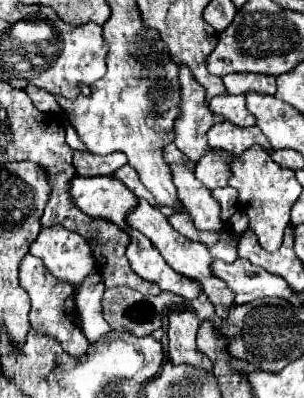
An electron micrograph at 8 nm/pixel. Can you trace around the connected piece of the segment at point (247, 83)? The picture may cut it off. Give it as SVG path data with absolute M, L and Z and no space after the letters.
M233 73L223 77L223 83L231 95L241 95L251 91L261 95L275 95L275 79L259 73Z

